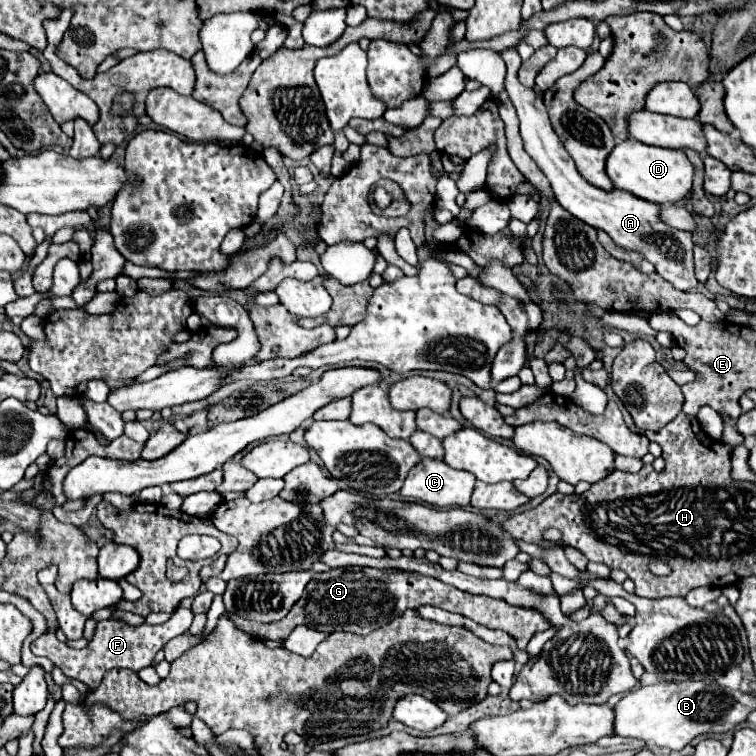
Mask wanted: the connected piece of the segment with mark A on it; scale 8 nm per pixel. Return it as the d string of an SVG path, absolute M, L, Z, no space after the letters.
M505 49L501 51L501 57L507 65L507 77L505 77L505 91L509 93L511 103L517 109L519 121L521 121L521 139L523 147L529 153L529 157L539 165L539 169L545 173L545 177L551 183L553 195L557 203L569 211L573 217L581 219L583 223L591 225L593 229L605 231L619 247L639 251L645 255L657 269L661 277L665 277L675 289L679 291L689 291L697 287L695 279L695 269L693 269L693 241L689 231L677 231L659 221L659 205L653 205L649 201L643 201L639 197L633 197L627 191L613 189L613 191L603 191L589 181L585 181L579 171L575 169L573 159L567 155L563 143L559 141L557 133L553 131L549 123L547 109L543 105L543 99L537 95L535 89L525 87L517 79L517 71L521 65L521 57L517 49Z

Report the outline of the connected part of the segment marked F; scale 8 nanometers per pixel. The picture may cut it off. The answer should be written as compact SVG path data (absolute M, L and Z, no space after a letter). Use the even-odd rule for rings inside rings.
M179 607L173 613L173 617L163 625L147 625L147 623L143 623L139 627L133 627L133 625L127 625L127 623L117 621L117 619L99 621L95 637L89 641L89 645L85 649L79 649L79 651L67 647L67 643L61 643L55 637L55 631L51 629L51 631L47 631L45 635L41 635L39 639L35 639L31 643L31 651L35 655L51 659L65 673L65 677L77 679L77 681L85 683L89 689L97 689L99 681L105 675L105 671L109 671L113 667L125 667L125 669L131 669L131 671L139 671L143 667L149 667L153 663L155 653L167 641L171 641L177 635L187 633L187 629L191 627L191 621L193 621L193 613L187 607Z

